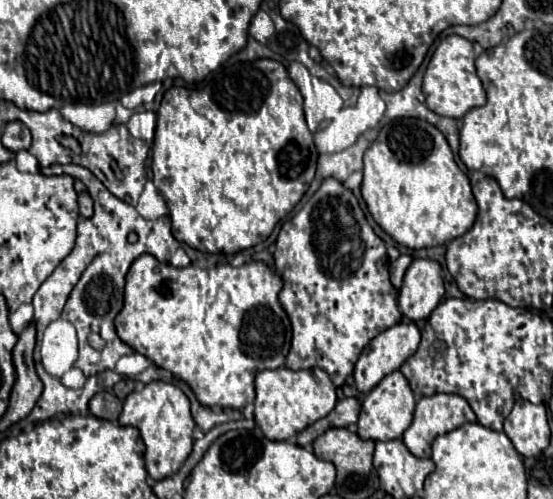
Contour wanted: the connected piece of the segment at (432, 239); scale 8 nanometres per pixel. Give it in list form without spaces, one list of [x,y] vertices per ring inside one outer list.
[[[401,118],[381,128],[377,140],[365,152],[361,194],[373,220],[395,242],[407,248],[441,246],[445,242],[459,238],[461,234],[471,230],[479,210],[475,196],[471,192],[469,178],[463,170],[459,170],[445,136],[433,124],[417,118]]]

